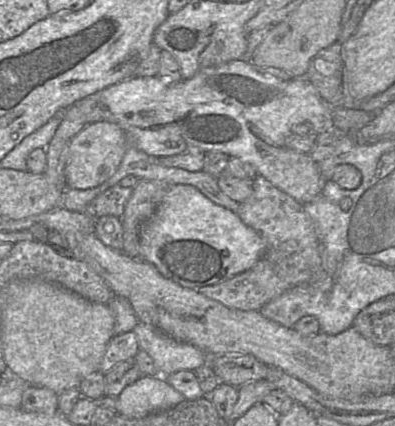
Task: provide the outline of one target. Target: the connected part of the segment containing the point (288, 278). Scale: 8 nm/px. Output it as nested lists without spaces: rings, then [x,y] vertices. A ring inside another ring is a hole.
[[[258,174],[253,179],[252,195],[239,203],[237,215],[261,235],[265,251],[252,268],[223,282],[202,287],[197,290],[200,294],[232,309],[259,311],[288,289],[320,279],[321,244],[304,204]]]

